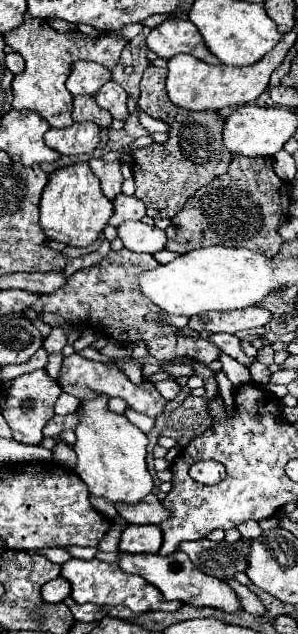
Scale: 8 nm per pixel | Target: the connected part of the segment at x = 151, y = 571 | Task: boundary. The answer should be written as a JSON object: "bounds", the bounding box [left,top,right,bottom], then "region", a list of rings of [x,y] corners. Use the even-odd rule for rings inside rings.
{"bounds":[119,551,243,613],"region":[[[175,551],[173,555],[147,555],[147,553],[137,553],[137,555],[129,555],[129,553],[121,553],[119,559],[119,567],[125,573],[133,573],[133,575],[141,575],[145,581],[149,581],[151,585],[155,585],[165,599],[173,601],[181,601],[185,605],[193,605],[193,607],[213,607],[213,609],[221,609],[225,613],[239,613],[243,611],[241,599],[235,595],[235,591],[221,579],[217,577],[209,577],[205,573],[201,573],[185,553]]]}

